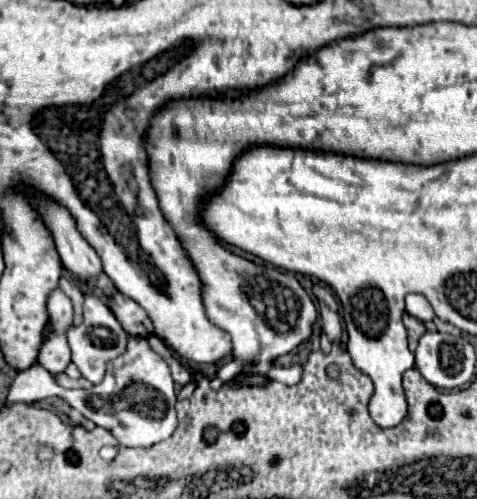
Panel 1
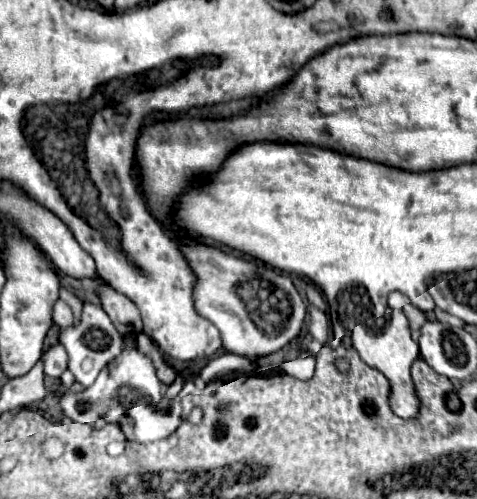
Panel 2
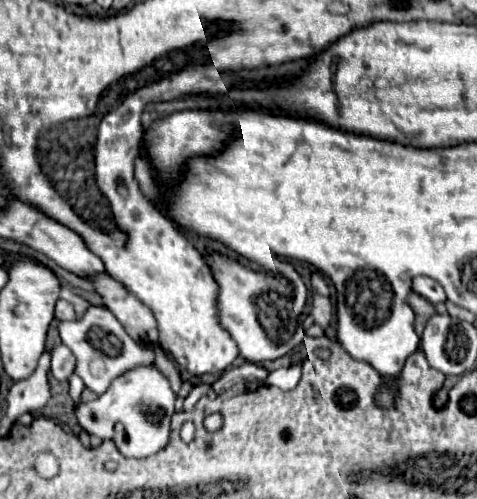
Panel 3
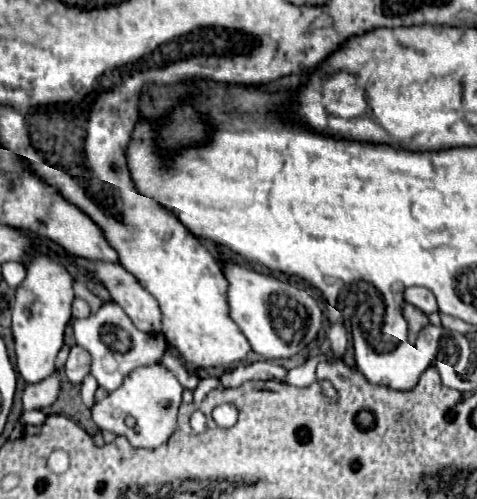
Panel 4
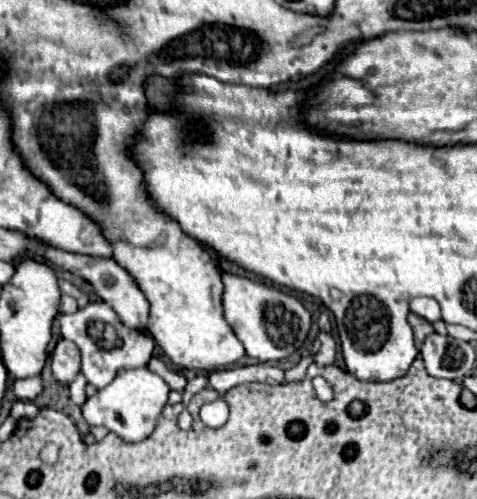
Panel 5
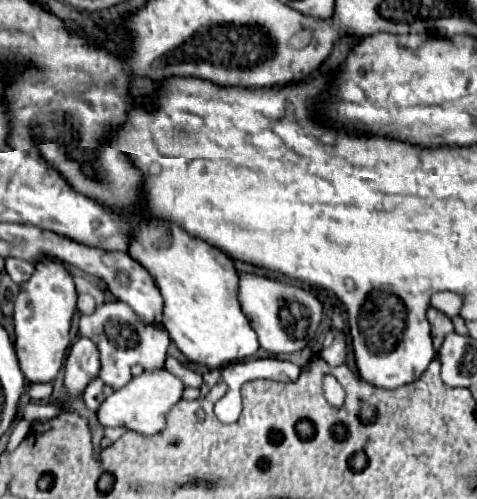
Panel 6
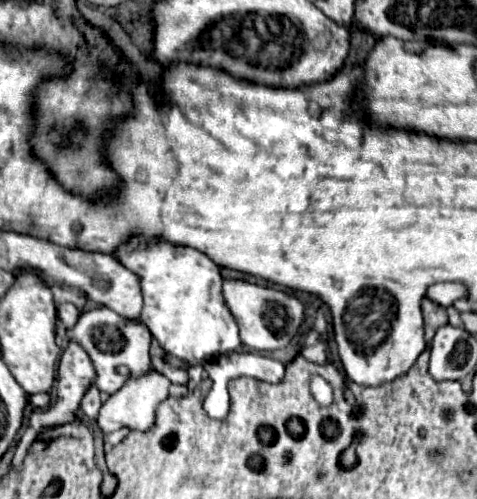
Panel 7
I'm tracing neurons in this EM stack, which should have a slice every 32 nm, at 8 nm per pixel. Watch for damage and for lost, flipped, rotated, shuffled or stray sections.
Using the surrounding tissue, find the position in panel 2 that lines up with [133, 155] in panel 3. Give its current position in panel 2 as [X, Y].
[128, 155]

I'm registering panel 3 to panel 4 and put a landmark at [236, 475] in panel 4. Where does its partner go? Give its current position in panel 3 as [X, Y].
[222, 480]

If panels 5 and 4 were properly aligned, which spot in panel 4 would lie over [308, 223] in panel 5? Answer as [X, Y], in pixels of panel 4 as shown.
[304, 212]

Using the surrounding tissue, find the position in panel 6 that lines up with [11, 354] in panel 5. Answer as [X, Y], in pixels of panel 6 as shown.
[27, 356]

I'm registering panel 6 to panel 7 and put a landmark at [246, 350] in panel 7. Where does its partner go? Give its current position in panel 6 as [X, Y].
[264, 355]

